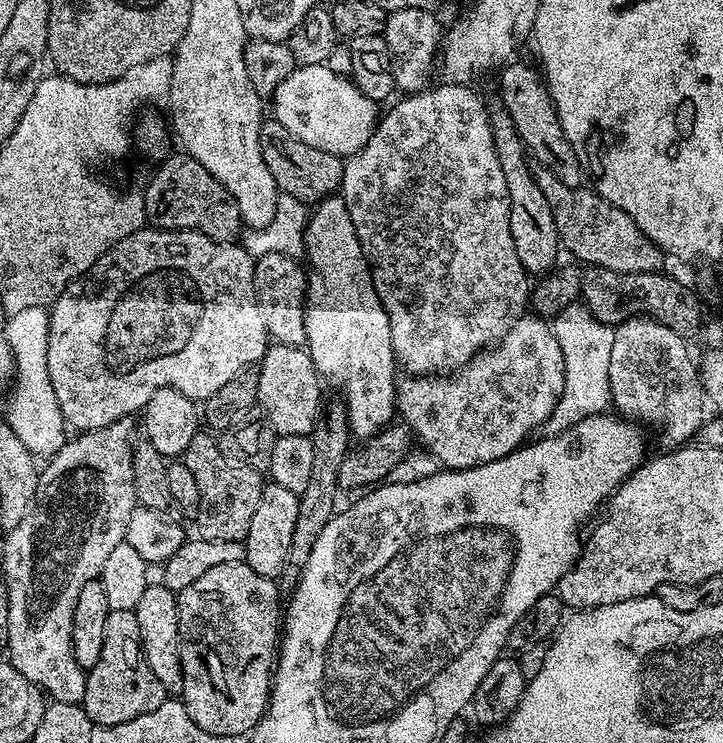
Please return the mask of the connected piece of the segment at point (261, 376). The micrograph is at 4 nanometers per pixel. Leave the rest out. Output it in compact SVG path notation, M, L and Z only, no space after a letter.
M269 343L258 365L258 408L277 436L298 434L311 436L322 415L320 384L322 377L316 371L311 356L303 347L294 344Z

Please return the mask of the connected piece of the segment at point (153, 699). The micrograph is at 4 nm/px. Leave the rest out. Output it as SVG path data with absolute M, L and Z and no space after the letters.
M109 611L102 637L102 654L98 657L98 662L87 669L84 677L82 707L86 714L92 719L93 725L114 726L158 710L164 699L166 693L162 682L154 678L154 670L150 670L144 657L135 611Z

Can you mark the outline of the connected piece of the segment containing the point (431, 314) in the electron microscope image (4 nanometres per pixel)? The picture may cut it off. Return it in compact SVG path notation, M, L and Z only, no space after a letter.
M444 82L441 88L434 88L405 95L405 100L398 101L383 115L368 145L345 163L342 185L346 210L354 222L356 237L360 239L364 251L364 260L372 267L371 287L375 288L384 312L388 315L392 351L396 360L403 367L405 364L412 374L432 374L443 369L440 368L443 364L467 364L509 321L525 311L530 293L529 273L518 258L518 250L510 234L510 194L506 194L506 177L502 175L498 150L494 148L494 134L488 121L489 109L484 108L483 102L463 83Z

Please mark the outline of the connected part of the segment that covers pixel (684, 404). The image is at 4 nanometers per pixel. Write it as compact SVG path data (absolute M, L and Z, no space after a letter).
M639 315L623 317L615 325L614 347L610 350L611 403L614 408L616 404L617 413L633 421L661 424L669 445L687 445L706 419L704 386L693 371L694 364L688 361L685 337L655 316Z

